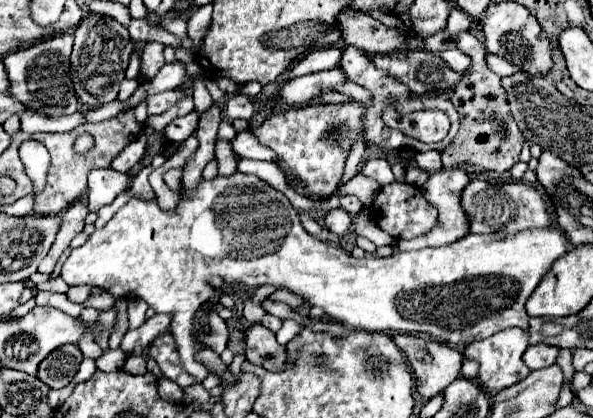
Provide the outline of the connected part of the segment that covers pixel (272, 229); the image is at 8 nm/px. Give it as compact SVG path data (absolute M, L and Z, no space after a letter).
M236 172L232 178L222 178L222 176L216 176L214 180L202 180L200 186L196 188L196 202L194 198L190 196L188 200L180 200L176 210L172 212L164 212L160 210L160 206L156 204L156 200L130 200L126 206L122 206L114 216L112 220L108 220L108 224L104 228L96 228L90 238L86 240L84 246L80 248L74 248L68 256L68 260L64 262L62 266L62 278L74 286L74 284L90 284L90 286L100 286L104 290L108 290L110 294L114 294L116 298L142 298L146 300L156 312L164 312L164 314L170 314L172 316L172 324L170 324L170 334L174 336L174 344L178 348L178 356L180 356L180 362L182 362L182 368L196 380L196 382L202 382L206 376L208 376L208 370L206 366L202 366L200 362L194 360L194 352L196 352L196 346L194 346L194 340L192 340L192 332L194 332L194 312L210 298L214 298L216 294L216 288L210 286L210 278L218 276L222 278L228 286L232 288L260 288L264 284L268 286L276 286L276 288L284 288L300 298L306 300L306 304L310 306L320 306L324 310L326 316L330 316L332 320L338 320L354 330L366 330L366 332L422 332L422 334L428 334L432 336L434 340L438 342L444 342L448 346L454 346L454 348L462 348L466 344L470 344L472 340L484 340L504 328L510 328L510 326L518 326L518 328L528 328L528 314L524 310L524 304L528 300L528 296L536 290L536 286L540 284L540 280L546 276L546 272L552 268L552 264L564 256L566 252L570 250L570 242L566 238L566 234L560 230L560 228L554 228L554 226L548 226L546 230L522 230L518 234L506 234L506 232L490 232L490 234L466 234L466 238L460 238L460 242L454 242L454 246L442 246L442 248L422 248L422 250L416 250L416 252L394 252L392 256L388 258L378 258L374 254L368 254L364 258L354 258L350 256L346 250L342 248L336 248L332 244L326 244L318 238L314 238L312 234L308 234L302 224L300 224L300 218L298 218L298 212L292 208L292 204L288 202L288 198L278 192L276 188L272 188L270 184L262 182L258 176L250 176L250 174L240 174Z

